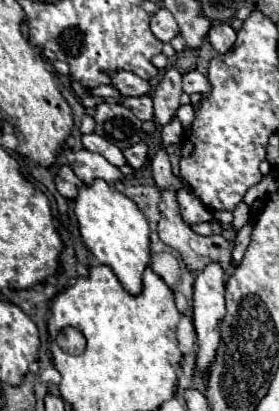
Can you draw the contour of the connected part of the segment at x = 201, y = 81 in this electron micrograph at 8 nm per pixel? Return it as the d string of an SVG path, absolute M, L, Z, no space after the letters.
M190 70L184 74L184 80L182 80L182 88L186 94L194 94L194 92L200 92L200 94L206 94L210 90L210 82L204 74L200 74L198 70Z

